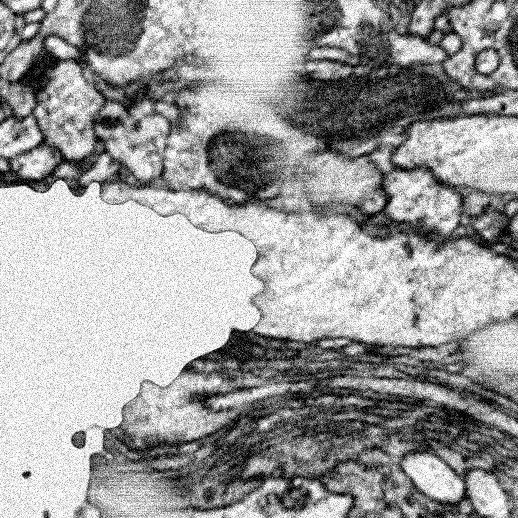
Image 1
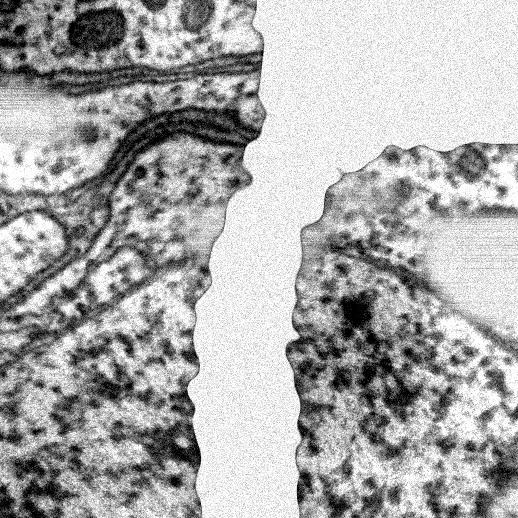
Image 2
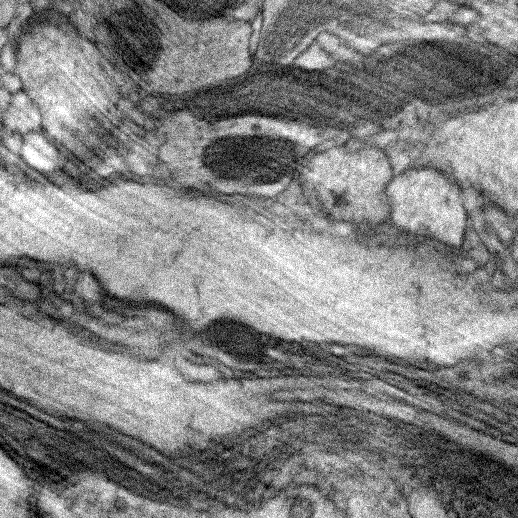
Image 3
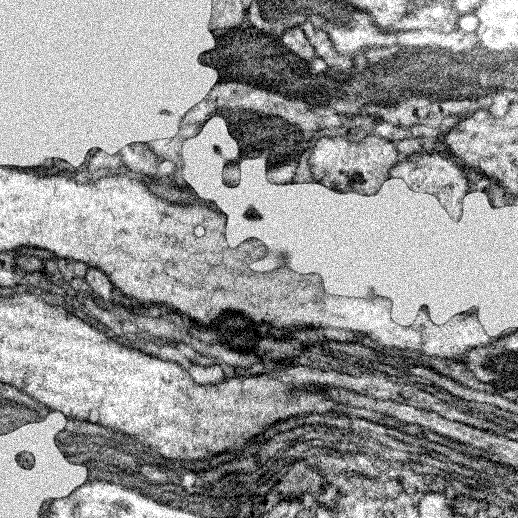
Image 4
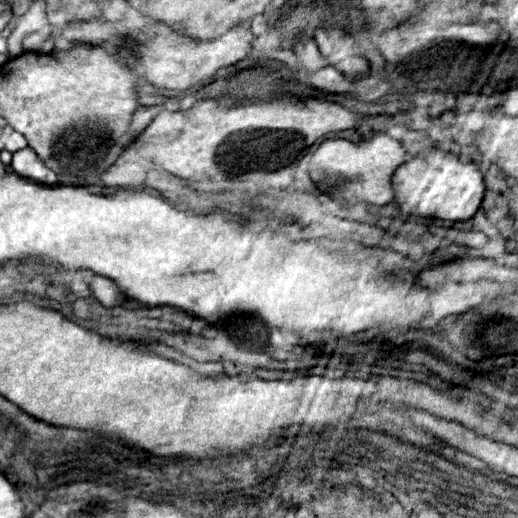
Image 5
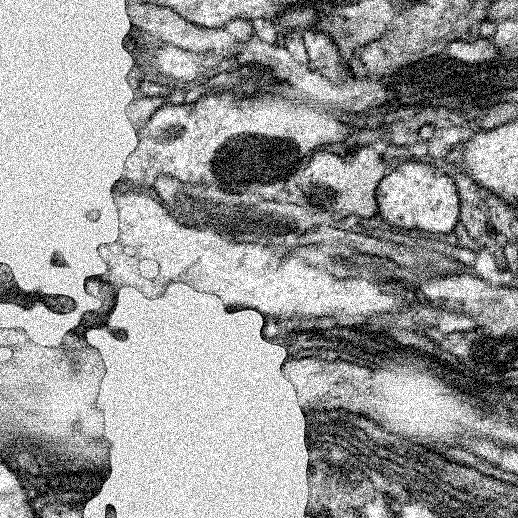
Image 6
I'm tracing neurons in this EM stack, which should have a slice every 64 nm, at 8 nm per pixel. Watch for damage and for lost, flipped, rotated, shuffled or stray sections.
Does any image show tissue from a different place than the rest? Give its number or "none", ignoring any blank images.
2

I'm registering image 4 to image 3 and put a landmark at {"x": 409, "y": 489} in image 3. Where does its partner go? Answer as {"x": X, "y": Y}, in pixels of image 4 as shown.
{"x": 414, "y": 488}

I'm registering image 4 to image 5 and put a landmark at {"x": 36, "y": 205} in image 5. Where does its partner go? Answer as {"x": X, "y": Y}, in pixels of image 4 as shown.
{"x": 32, "y": 197}

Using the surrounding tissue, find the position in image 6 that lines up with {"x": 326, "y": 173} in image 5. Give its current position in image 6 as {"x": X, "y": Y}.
{"x": 317, "y": 187}

